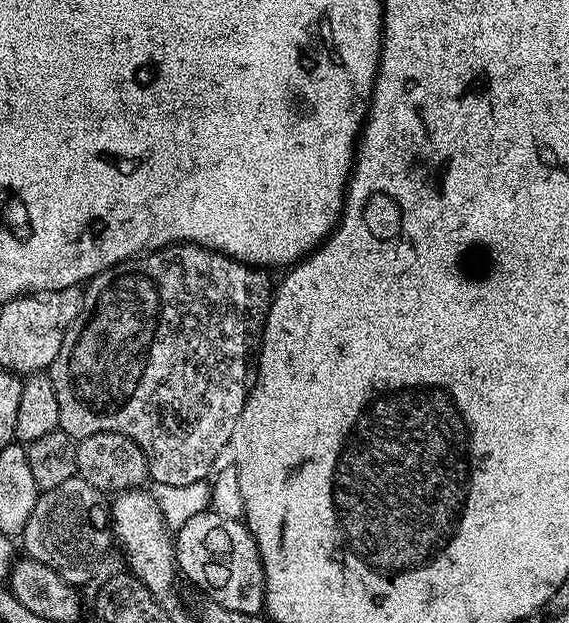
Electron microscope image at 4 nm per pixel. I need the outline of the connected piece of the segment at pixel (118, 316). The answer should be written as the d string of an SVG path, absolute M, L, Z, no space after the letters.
M172 243L168 247L127 259L124 263L117 263L89 280L82 293L80 309L66 330L64 345L60 345L60 353L56 353L56 361L52 361L48 369L56 389L56 402L60 404L60 430L76 441L105 431L120 433L136 441L150 466L149 478L155 484L188 486L205 480L213 472L213 462L219 448L232 443L236 421L240 421L240 409L244 409L244 401L250 393L258 352L262 346L262 330L272 302L272 283L270 287L270 279L266 275L269 274L265 270L252 267L249 263L238 263L211 248L198 247L195 243Z

